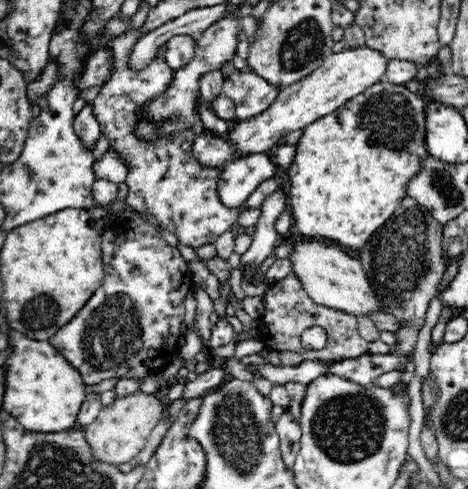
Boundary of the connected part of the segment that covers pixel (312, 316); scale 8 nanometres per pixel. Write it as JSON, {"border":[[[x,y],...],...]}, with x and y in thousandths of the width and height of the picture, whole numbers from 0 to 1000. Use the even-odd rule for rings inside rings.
{"border":[[[620,558],[611,569],[579,581],[562,607],[568,638],[558,650],[560,669],[575,685],[575,708],[598,718],[637,722],[654,736],[679,734],[684,738],[726,740],[739,734],[765,732],[786,724],[786,699],[761,673],[763,650],[709,630],[675,622],[650,595],[632,560]],[[684,667],[701,683],[701,703],[688,716],[654,716],[641,701],[645,679],[658,671]]]}

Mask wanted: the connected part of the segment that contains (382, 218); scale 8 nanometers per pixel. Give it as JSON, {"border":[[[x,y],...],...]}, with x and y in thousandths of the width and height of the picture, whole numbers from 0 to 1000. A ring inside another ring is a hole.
{"border":[[[808,166],[739,207],[714,229],[647,262],[632,323],[609,350],[615,427],[650,487],[709,495],[761,521],[786,491],[799,493],[855,415],[872,403],[872,372],[902,348],[915,319],[910,211],[865,174]]]}

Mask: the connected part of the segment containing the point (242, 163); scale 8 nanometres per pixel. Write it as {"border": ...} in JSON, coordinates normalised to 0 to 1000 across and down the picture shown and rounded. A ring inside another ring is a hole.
{"border":[[[547,313],[504,323],[468,352],[466,401],[479,419],[509,427],[558,372],[585,360],[596,360],[596,346],[581,317]]]}

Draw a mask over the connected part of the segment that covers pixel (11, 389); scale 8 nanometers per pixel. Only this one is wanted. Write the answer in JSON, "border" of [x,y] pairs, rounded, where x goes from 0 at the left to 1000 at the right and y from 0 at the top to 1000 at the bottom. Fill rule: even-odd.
{"border":[[[30,675],[21,691],[26,703],[17,708],[30,708],[30,716],[13,740],[9,838],[62,881],[111,885],[162,877],[162,851],[186,810],[171,761],[103,697],[56,695]]]}

